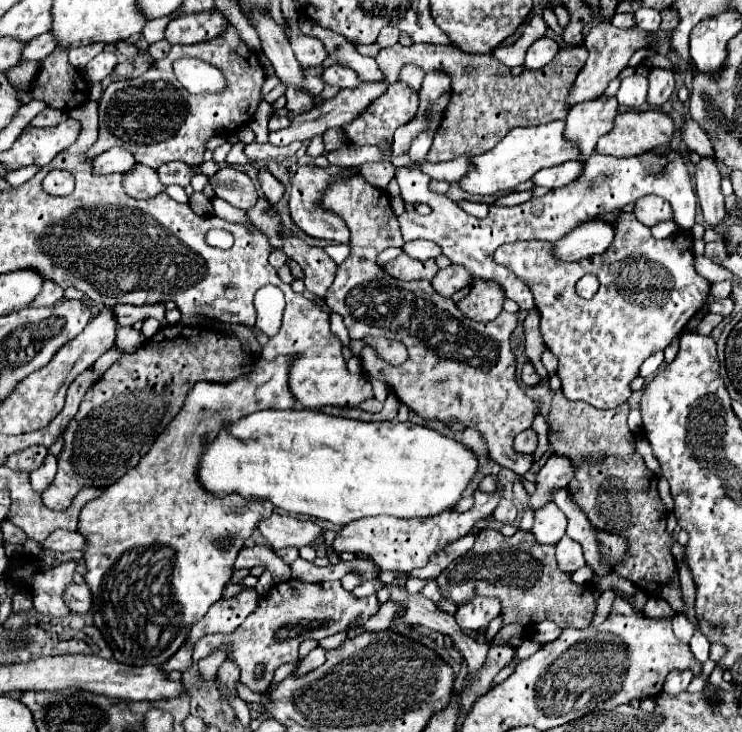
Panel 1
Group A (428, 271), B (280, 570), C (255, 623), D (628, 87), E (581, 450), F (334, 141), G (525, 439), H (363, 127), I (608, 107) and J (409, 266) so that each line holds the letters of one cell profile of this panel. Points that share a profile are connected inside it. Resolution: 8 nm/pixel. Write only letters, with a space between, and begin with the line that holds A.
A J
B
C
D
E
F
G
H
I

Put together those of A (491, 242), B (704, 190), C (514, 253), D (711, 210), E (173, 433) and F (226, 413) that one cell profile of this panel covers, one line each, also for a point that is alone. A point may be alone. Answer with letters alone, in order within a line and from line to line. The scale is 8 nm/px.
A
B D
C
E F

